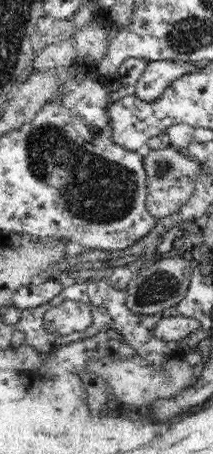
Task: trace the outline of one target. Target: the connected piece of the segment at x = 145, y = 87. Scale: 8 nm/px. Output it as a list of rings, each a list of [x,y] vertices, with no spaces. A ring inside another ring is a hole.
[[[157,61],[147,63],[147,68],[137,82],[134,94],[147,102],[157,100],[171,83],[191,72],[196,64],[187,61]]]

